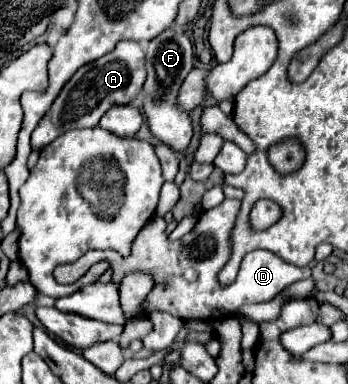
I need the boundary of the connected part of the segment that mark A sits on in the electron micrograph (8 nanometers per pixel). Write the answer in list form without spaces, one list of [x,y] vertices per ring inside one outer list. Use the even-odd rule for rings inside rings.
[[[119,42],[109,54],[101,56],[99,60],[93,60],[85,66],[81,66],[71,80],[63,86],[59,96],[55,98],[53,106],[31,136],[31,148],[41,150],[49,142],[53,142],[61,132],[75,130],[75,128],[93,128],[99,124],[101,116],[115,104],[131,104],[144,84],[145,77],[145,50],[139,42]]]

